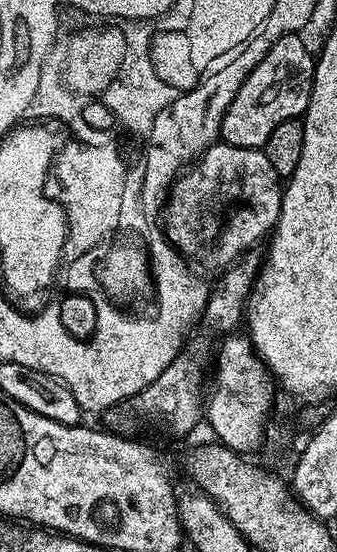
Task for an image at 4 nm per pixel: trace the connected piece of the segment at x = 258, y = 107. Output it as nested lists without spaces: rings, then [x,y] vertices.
[[[301,33],[280,36],[272,48],[252,68],[252,72],[240,84],[232,104],[224,112],[222,121],[221,141],[227,146],[240,148],[265,147],[268,136],[272,131],[284,124],[284,120],[301,119],[308,108],[308,100],[314,83],[315,55],[310,54]]]

